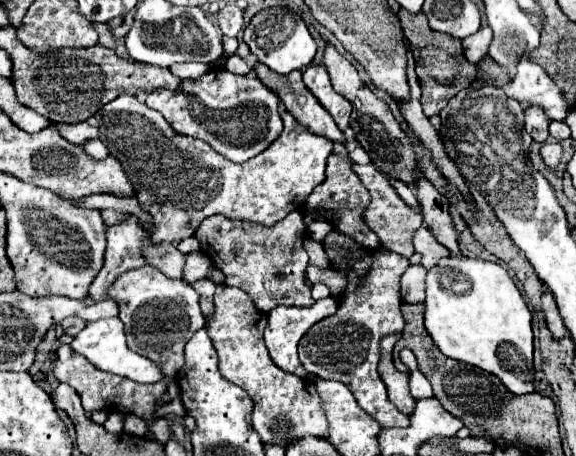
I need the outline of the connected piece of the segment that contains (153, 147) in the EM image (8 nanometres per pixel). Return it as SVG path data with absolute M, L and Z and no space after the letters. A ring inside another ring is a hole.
M131 95L117 97L115 101L107 103L101 111L97 111L83 123L61 123L55 125L55 129L61 131L61 137L65 137L73 145L83 145L89 139L103 141L105 147L109 149L109 155L121 161L141 209L151 215L153 243L163 243L163 241L179 243L187 237L193 237L197 225L209 215L221 213L227 219L243 219L263 225L275 225L293 209L301 213L305 211L305 201L309 193L325 181L325 163L333 151L333 143L327 137L315 135L309 129L305 129L305 125L301 125L291 113L283 113L281 119L285 125L283 133L263 153L245 163L233 163L223 155L219 155L217 151L213 151L211 145L175 133L173 127L167 125L161 113L149 109L145 103L139 103Z

